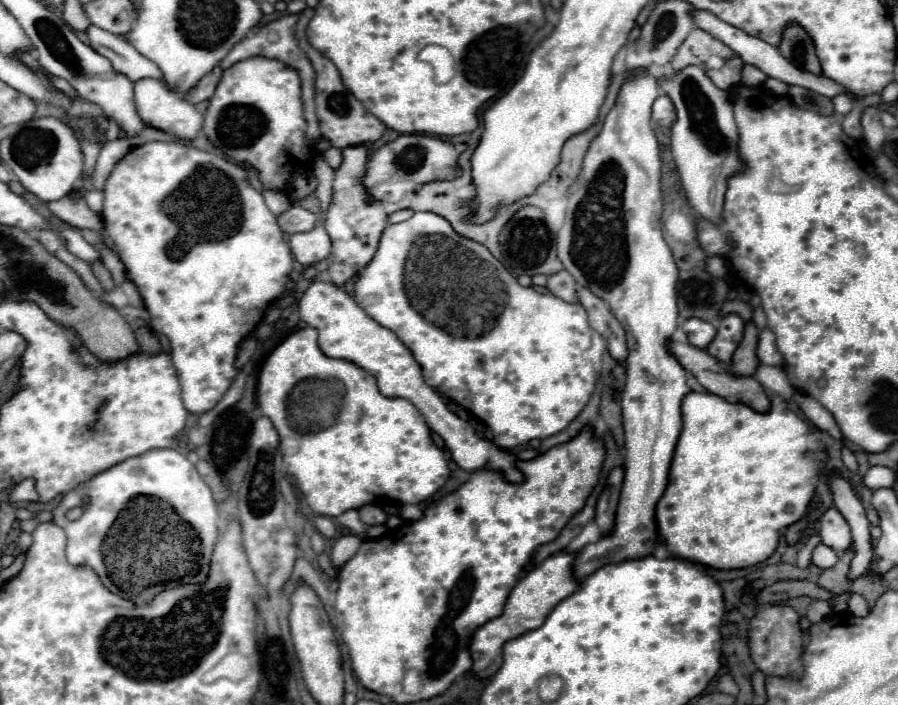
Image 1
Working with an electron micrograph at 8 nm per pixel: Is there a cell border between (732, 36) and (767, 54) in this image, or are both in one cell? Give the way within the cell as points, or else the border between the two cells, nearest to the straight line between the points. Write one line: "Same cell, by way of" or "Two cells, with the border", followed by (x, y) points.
Same cell, by way of (748, 45)

